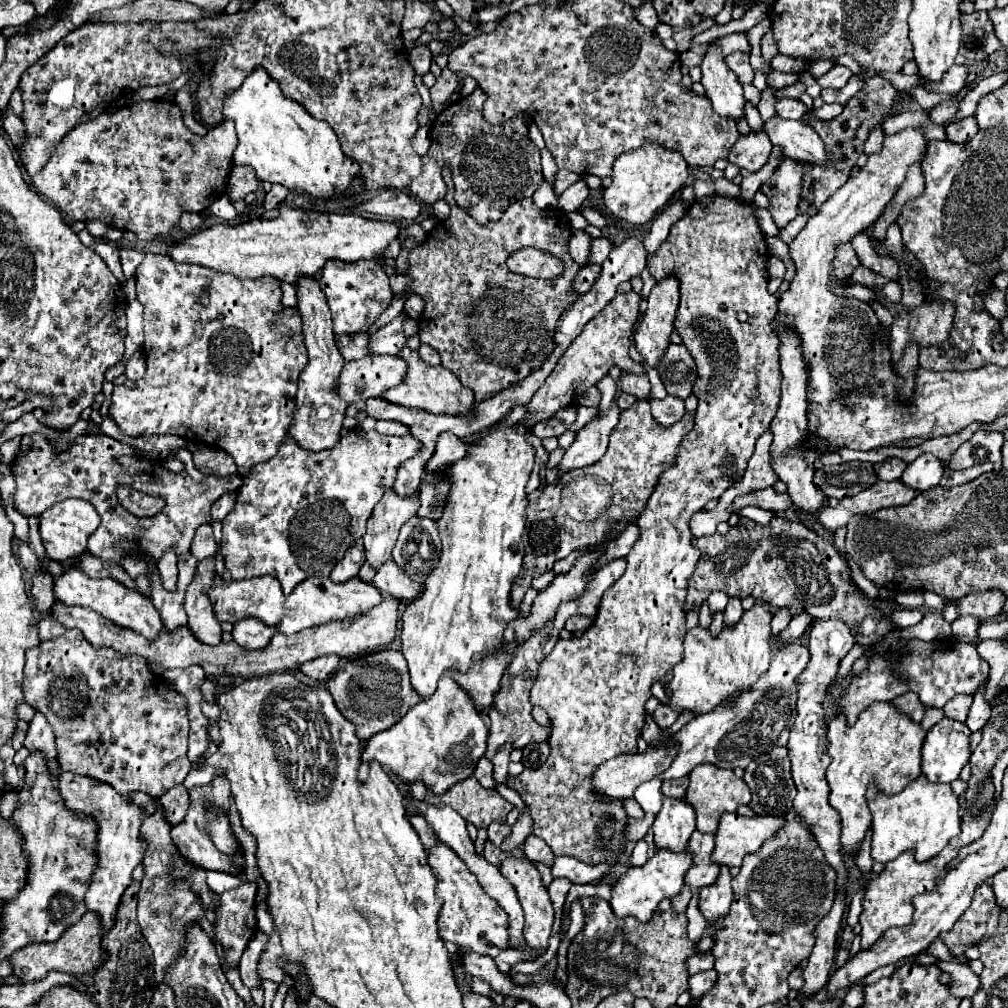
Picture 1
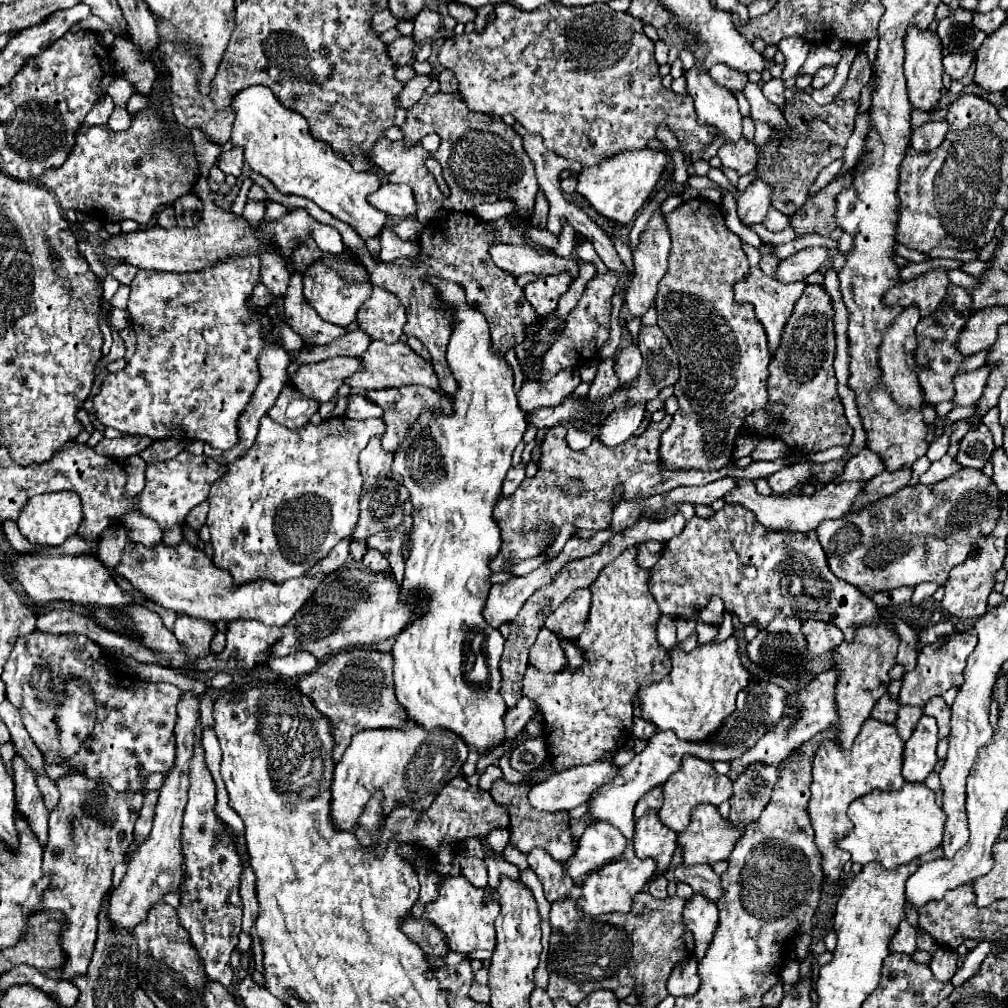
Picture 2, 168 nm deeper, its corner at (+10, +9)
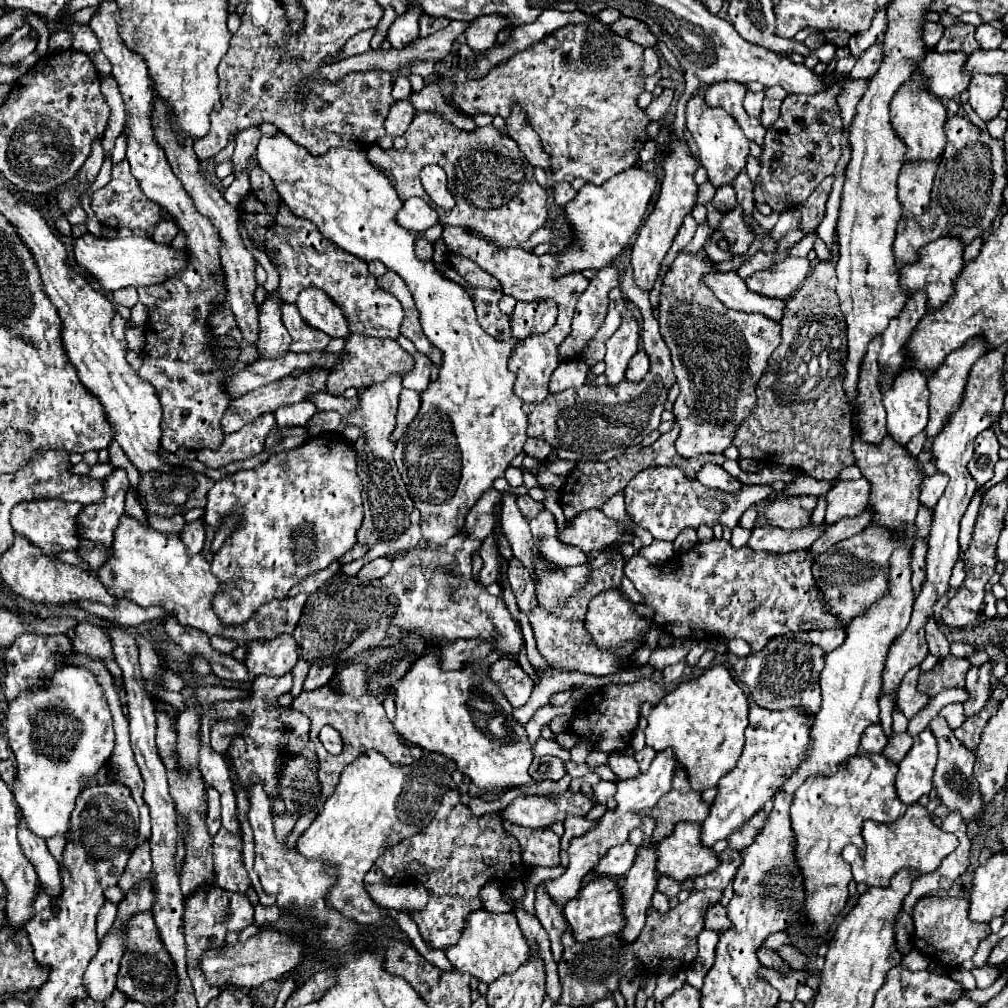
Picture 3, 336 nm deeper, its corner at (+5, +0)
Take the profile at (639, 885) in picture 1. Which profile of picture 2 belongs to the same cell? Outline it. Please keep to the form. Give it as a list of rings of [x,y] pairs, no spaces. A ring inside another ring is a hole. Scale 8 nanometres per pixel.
[[[632,857],[632,859],[618,859],[612,861],[596,871],[592,871],[588,875],[588,879],[582,885],[582,897],[578,899],[578,907],[586,913],[586,915],[602,915],[602,913],[630,913],[632,909],[632,897],[636,893],[640,893],[642,889],[648,887],[650,879],[656,875],[656,861],[654,859],[640,859],[640,857]]]

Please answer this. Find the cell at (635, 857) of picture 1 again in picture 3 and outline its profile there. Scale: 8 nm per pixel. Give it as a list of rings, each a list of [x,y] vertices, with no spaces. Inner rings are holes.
[[[659,752],[649,768],[647,774],[639,774],[631,780],[625,780],[625,782],[617,782],[617,794],[615,794],[615,800],[617,800],[617,810],[615,812],[605,812],[599,820],[599,824],[589,830],[587,834],[583,836],[577,836],[571,840],[569,844],[569,864],[565,868],[565,872],[555,878],[555,880],[545,880],[545,890],[549,894],[549,898],[557,904],[557,906],[563,906],[567,900],[575,898],[581,890],[581,882],[583,878],[595,868],[595,864],[601,860],[603,854],[607,854],[609,848],[617,846],[617,844],[625,844],[627,842],[627,836],[633,828],[639,828],[641,826],[641,816],[637,816],[637,810],[641,808],[653,808],[659,798],[669,792],[669,782],[673,778],[673,772],[675,772],[675,766],[677,766],[677,760],[673,760],[673,752]]]

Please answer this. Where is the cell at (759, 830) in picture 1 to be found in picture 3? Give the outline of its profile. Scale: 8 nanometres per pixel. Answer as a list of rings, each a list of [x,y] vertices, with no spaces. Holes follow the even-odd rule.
[[[677,824],[671,836],[655,844],[657,872],[677,882],[711,872],[717,864],[717,854],[711,848],[701,848],[699,838],[699,824]]]

